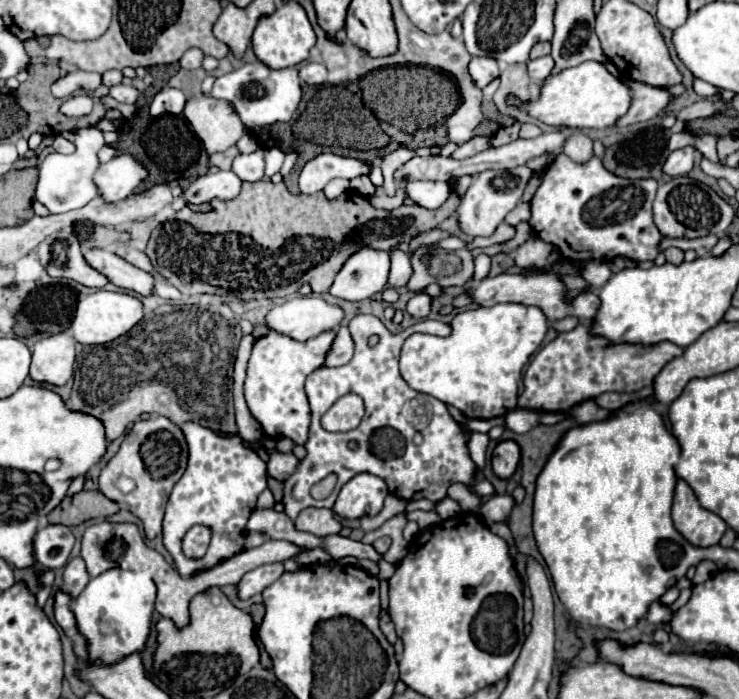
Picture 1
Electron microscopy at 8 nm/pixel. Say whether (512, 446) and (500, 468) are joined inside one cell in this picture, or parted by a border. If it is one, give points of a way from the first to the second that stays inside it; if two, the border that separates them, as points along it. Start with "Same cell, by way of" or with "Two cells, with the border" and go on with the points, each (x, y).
Same cell, by way of (508, 470)

